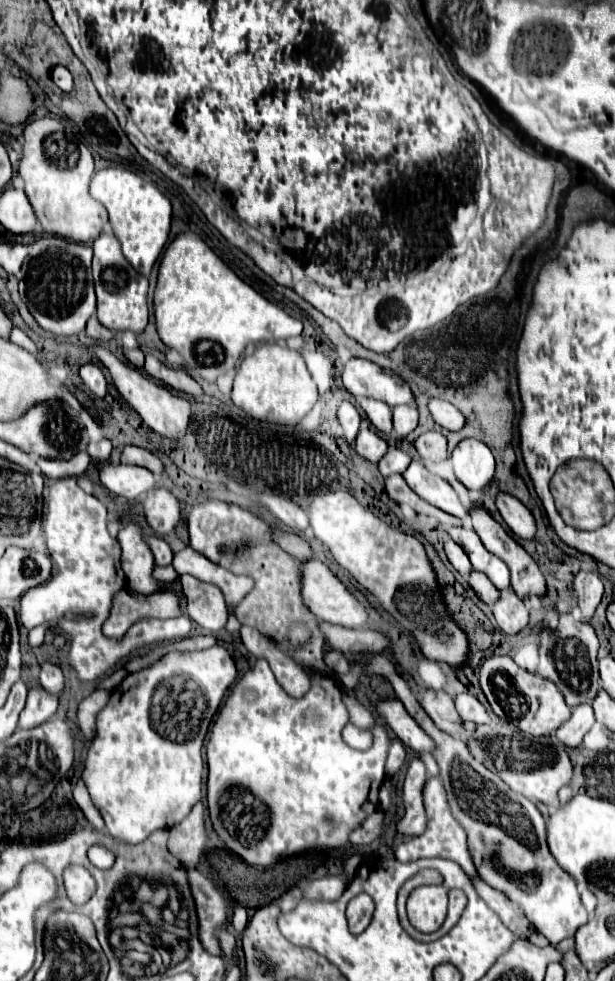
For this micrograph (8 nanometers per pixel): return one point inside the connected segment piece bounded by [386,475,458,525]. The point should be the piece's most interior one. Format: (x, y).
(396, 487)

